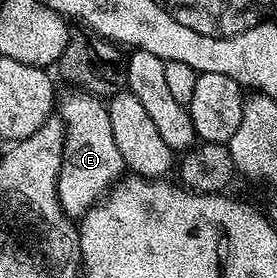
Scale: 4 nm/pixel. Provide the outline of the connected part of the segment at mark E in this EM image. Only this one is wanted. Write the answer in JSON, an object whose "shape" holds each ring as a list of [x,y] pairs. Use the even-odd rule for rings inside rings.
{"shape":[[[79,88],[72,91],[64,98],[62,95],[57,102],[58,117],[67,126],[57,192],[63,213],[72,220],[79,220],[119,181],[125,167],[121,152],[117,152],[117,140],[113,140],[113,128],[109,125],[104,99]]]}

